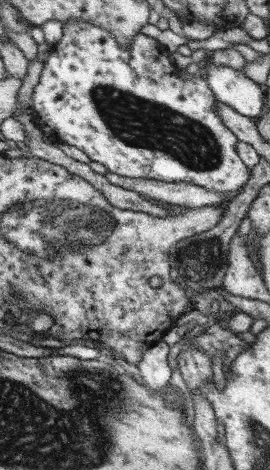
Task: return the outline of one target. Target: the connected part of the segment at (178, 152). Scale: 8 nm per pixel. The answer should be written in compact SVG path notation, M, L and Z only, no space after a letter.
M75 20L64 22L62 33L61 38L54 45L50 45L48 57L42 62L40 78L33 89L29 106L35 122L48 142L55 145L58 143L72 145L72 147L76 147L76 149L80 149L82 153L85 153L88 159L100 163L110 173L116 173L116 175L121 175L122 177L153 179L166 183L192 182L224 195L234 194L242 189L242 186L246 184L246 180L250 178L250 169L240 161L236 153L235 145L238 143L236 136L224 126L224 122L218 118L218 112L214 110L216 109L216 106L214 106L215 98L204 81L204 75L199 75L197 82L182 81L179 77L178 68L166 56L166 48L162 47L156 39L140 33L130 37L130 45L128 47L118 47L112 34L87 22Z

